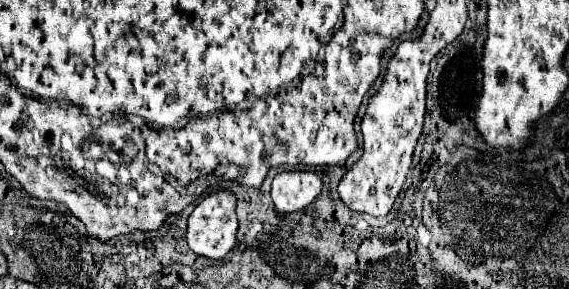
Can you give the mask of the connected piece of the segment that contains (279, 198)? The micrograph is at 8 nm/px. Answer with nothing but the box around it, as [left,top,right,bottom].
[270,171,323,213]

